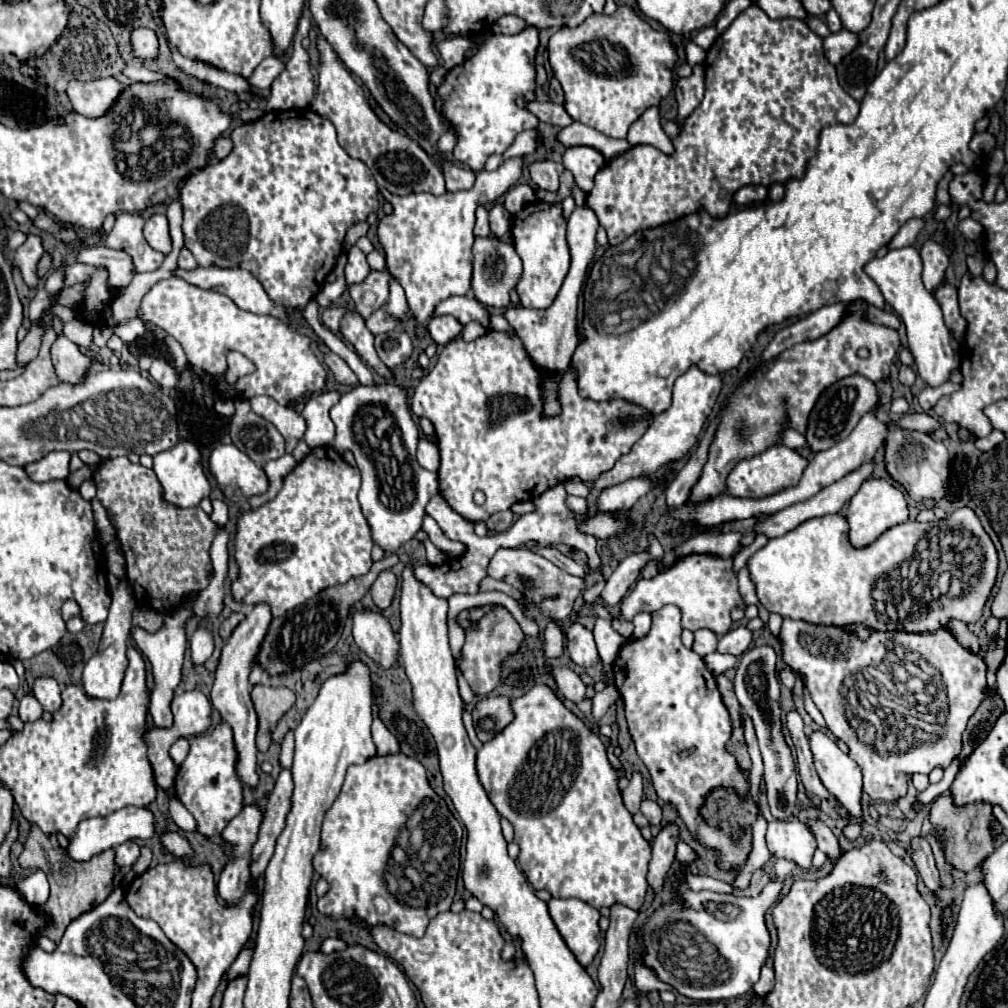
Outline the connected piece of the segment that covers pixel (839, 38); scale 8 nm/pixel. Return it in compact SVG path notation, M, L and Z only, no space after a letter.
M843 29L823 39L823 53L833 65L837 65L847 53L855 49L855 45L857 45L857 35L851 35L847 29Z

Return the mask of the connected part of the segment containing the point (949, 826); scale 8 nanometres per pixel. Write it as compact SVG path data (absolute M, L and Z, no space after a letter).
M943 793L931 805L931 823L937 827L939 835L947 845L945 857L955 869L965 873L979 867L995 851L995 839L989 829L991 821L991 803L971 803L967 807L955 807L951 793Z

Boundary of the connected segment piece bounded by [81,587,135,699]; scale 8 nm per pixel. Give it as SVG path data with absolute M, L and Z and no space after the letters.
M119 587L113 593L111 607L109 607L109 617L103 625L103 635L101 635L99 649L87 661L87 665L83 669L81 685L87 693L87 697L91 697L91 699L115 699L119 695L121 681L123 681L123 675L125 675L125 669L128 665L125 651L128 649L129 633L131 633L131 613L133 613L133 603L129 603L129 601L135 601L129 587Z

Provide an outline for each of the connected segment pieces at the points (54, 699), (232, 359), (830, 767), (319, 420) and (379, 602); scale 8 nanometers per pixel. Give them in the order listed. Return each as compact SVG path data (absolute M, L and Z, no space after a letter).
M39 677L33 685L33 693L35 693L37 701L43 705L43 709L49 713L55 713L63 703L61 689L59 689L57 681L51 677Z
M231 351L227 355L227 361L229 361L229 369L225 373L225 381L227 383L233 383L241 375L247 375L247 373L253 371L253 363L247 357L243 357L241 353L237 353L237 351Z
M813 731L809 735L809 749L813 753L813 765L819 773L821 783L827 787L827 791L831 795L835 795L849 811L849 819L847 819L847 827L845 827L845 837L849 841L855 841L861 835L861 823L863 823L863 813L861 813L861 771L859 765L847 755L843 753L837 743L823 731Z
M325 391L321 395L313 395L307 403L305 409L301 411L307 431L305 431L305 441L309 447L327 447L331 445L335 437L335 425L331 423L329 409L339 401L339 393L335 391Z
M383 571L377 581L373 583L371 587L371 597L373 597L373 603L379 607L379 609L387 609L393 601L393 595L395 595L395 589L397 589L397 579L391 571Z

